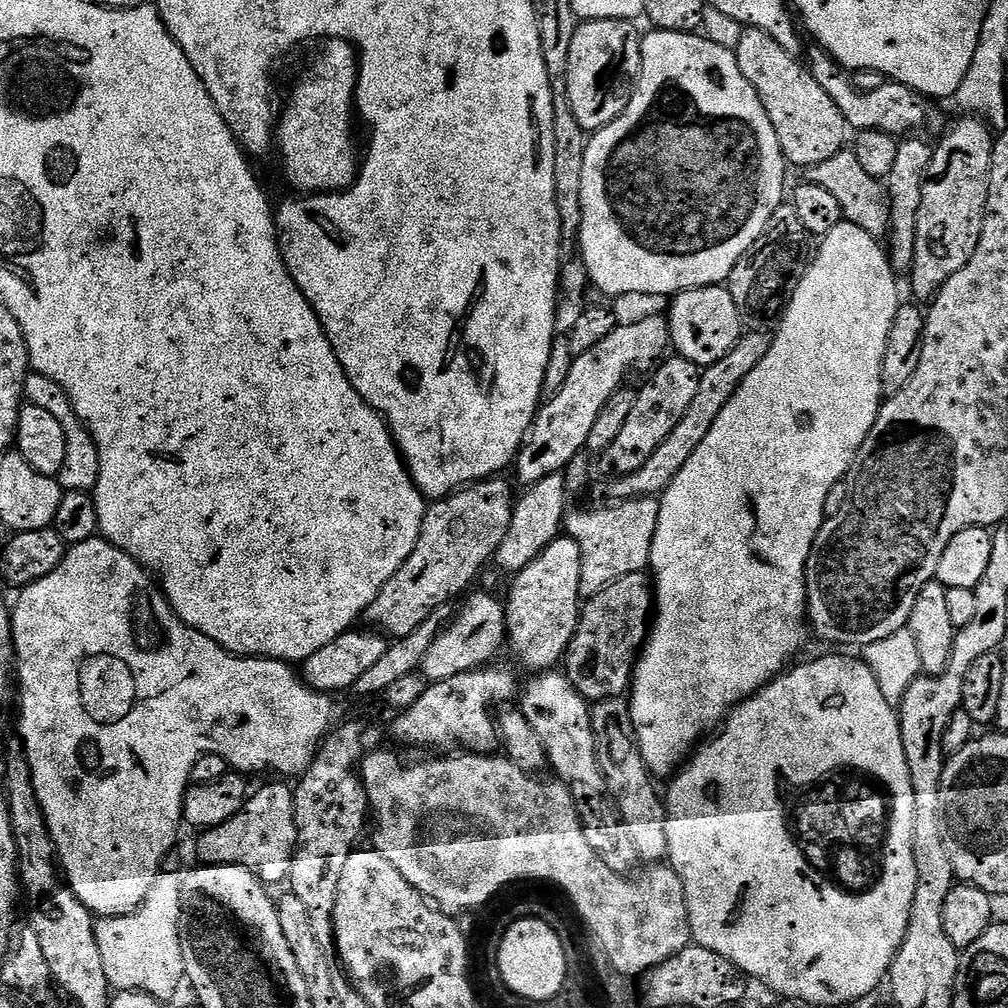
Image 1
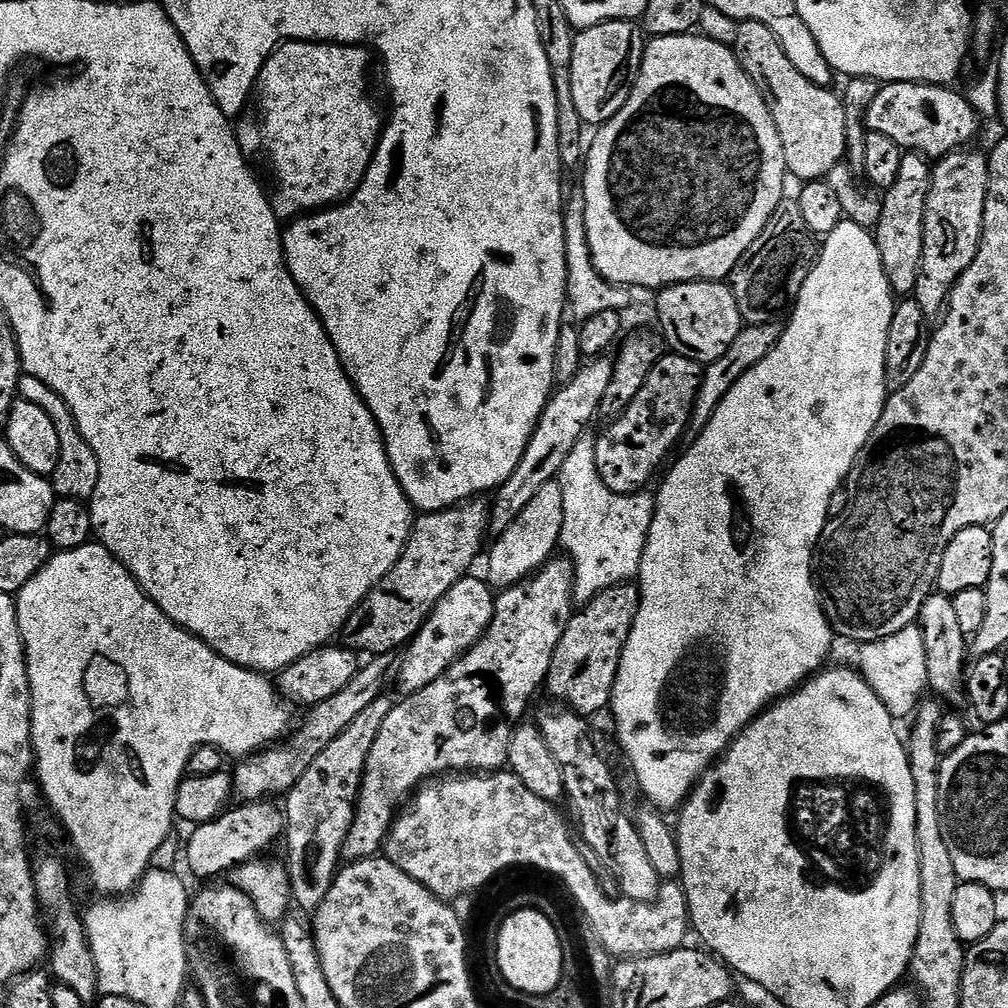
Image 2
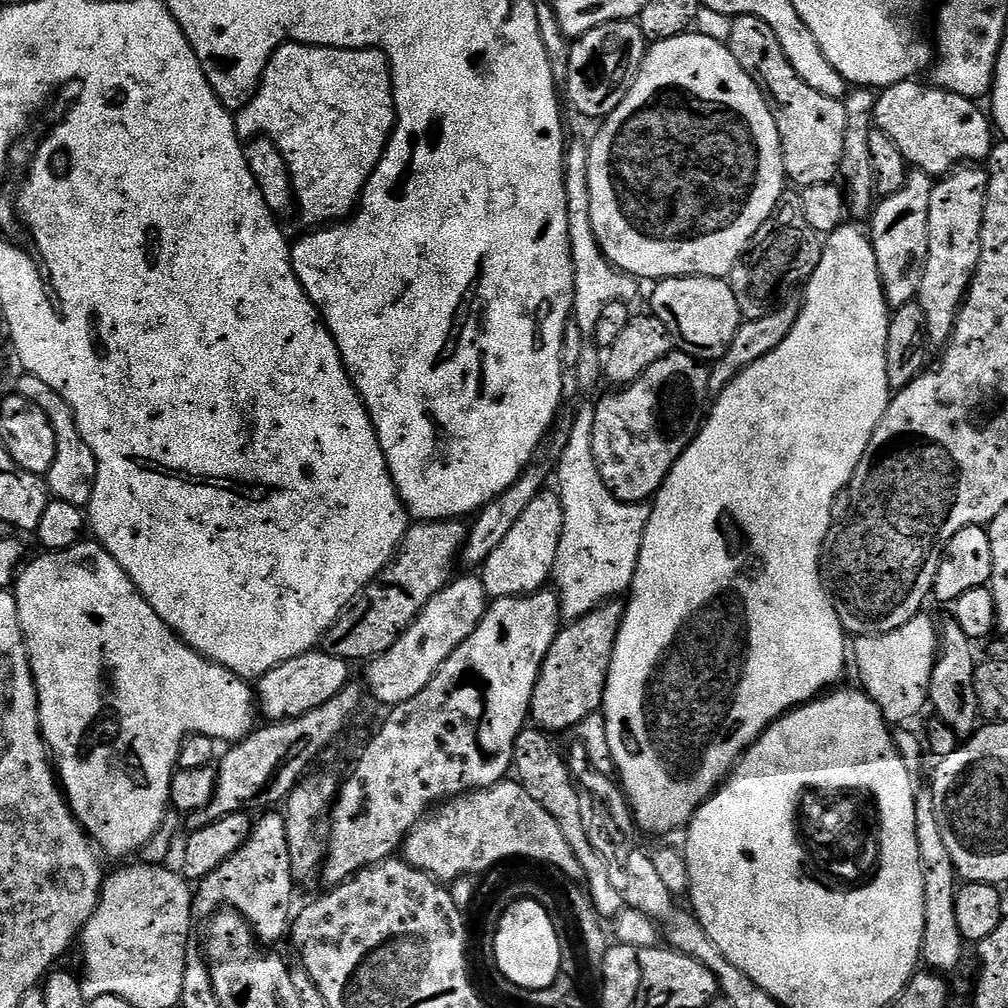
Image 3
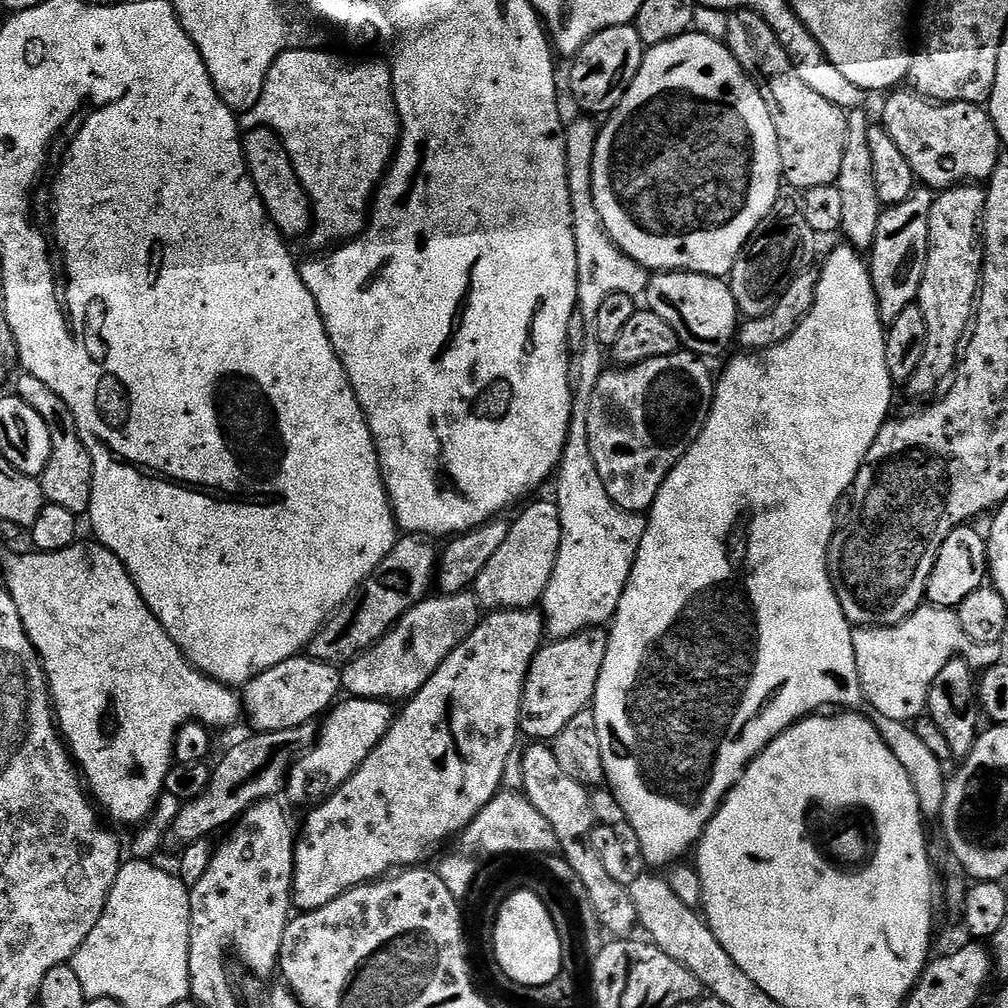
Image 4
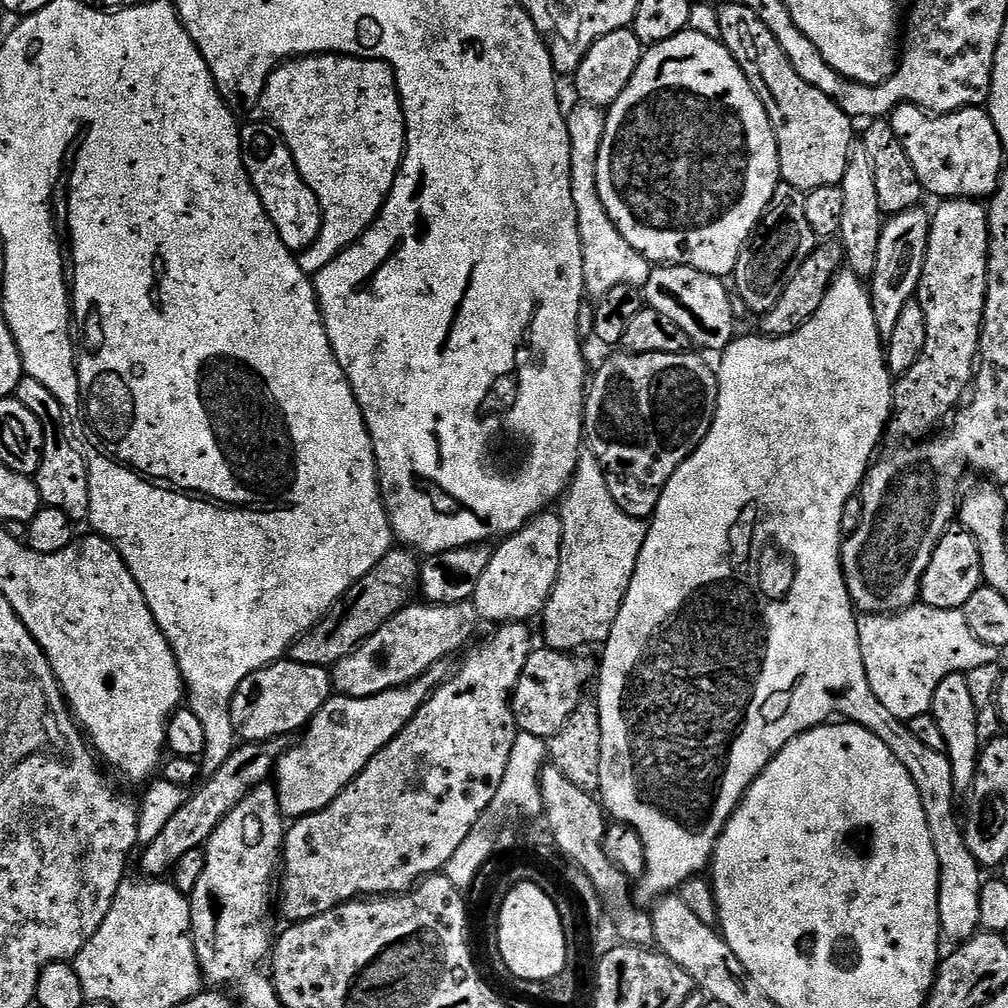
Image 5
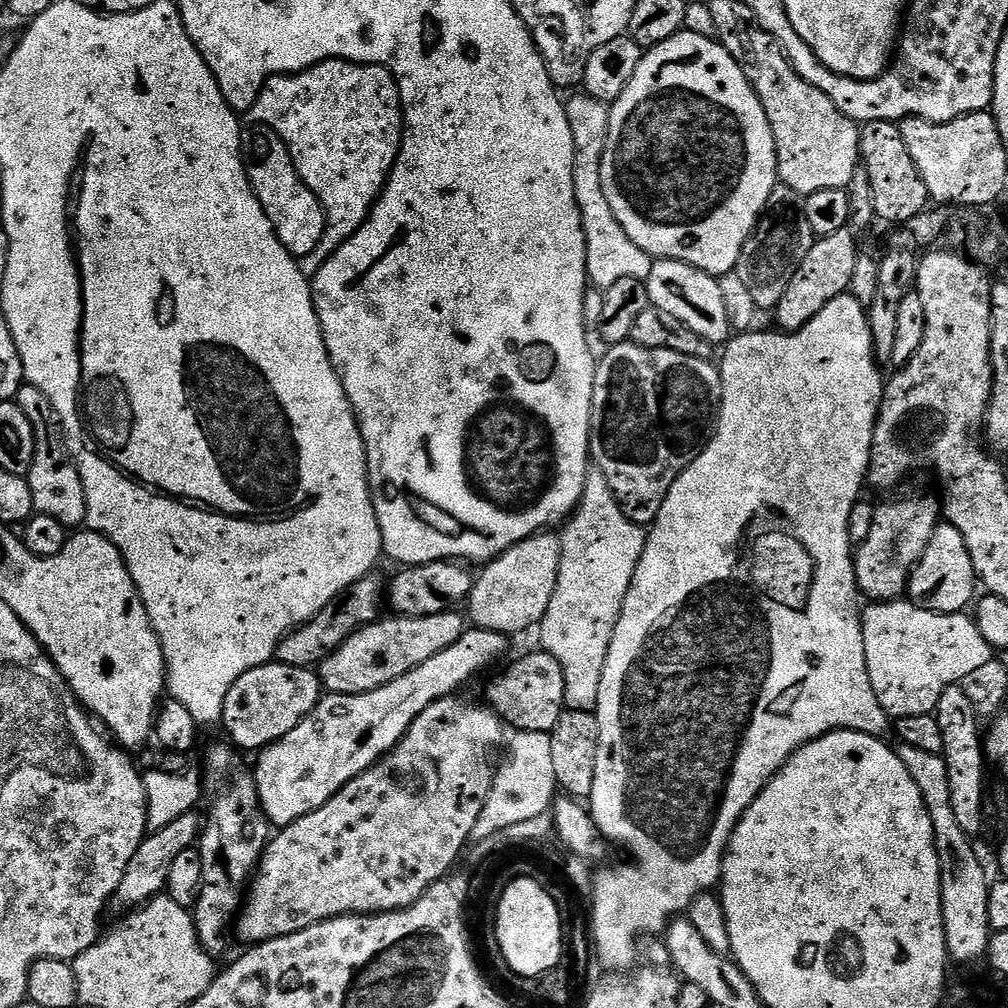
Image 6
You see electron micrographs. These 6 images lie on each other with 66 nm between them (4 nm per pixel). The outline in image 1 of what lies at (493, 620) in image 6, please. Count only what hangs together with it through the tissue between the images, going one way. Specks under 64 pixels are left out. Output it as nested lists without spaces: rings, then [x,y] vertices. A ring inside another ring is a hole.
[[[557,474],[542,478],[542,482],[533,484],[523,489],[524,497],[515,501],[512,510],[512,521],[510,530],[506,530],[506,538],[502,538],[502,546],[498,546],[494,557],[494,564],[497,564],[507,574],[515,574],[522,571],[550,542],[561,535],[566,524],[566,513],[569,511],[566,480],[563,475]]]

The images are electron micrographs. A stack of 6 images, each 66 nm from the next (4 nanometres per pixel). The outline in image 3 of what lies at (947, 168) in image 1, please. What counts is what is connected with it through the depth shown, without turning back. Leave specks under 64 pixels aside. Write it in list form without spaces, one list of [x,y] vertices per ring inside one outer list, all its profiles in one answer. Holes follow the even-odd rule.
[[[961,166],[933,183],[930,194],[930,250],[918,302],[926,314],[928,338],[933,345],[951,341],[956,315],[976,273],[982,250],[982,222],[988,193],[988,174],[980,166]]]

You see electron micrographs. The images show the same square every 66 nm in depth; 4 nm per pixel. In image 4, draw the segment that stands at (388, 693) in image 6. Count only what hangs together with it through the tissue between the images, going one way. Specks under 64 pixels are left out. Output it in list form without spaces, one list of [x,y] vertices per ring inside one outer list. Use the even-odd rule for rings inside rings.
[[[341,699],[327,713],[326,719],[323,721],[323,723],[325,722],[324,728],[322,724],[316,737],[316,746],[305,752],[304,757],[292,765],[292,771],[288,773],[286,781],[286,796],[288,792],[289,798],[294,803],[308,804],[307,806],[316,806],[321,800],[328,799],[354,774],[354,770],[358,770],[358,766],[362,766],[362,762],[366,762],[370,750],[374,750],[374,746],[378,746],[378,742],[382,742],[382,738],[390,730],[393,719],[394,708],[391,703],[383,700]]]

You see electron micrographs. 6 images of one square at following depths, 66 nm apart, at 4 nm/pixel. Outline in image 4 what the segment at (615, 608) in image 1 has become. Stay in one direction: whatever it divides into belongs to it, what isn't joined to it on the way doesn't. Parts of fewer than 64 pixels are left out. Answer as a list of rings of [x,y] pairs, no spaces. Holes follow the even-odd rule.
[[[603,627],[587,628],[577,636],[541,644],[526,674],[520,730],[532,742],[552,742],[571,721],[595,701],[602,662],[606,662],[608,634]]]

